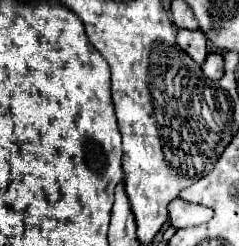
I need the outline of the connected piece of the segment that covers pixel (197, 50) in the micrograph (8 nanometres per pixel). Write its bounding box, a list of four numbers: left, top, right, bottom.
[176,29,208,65]

